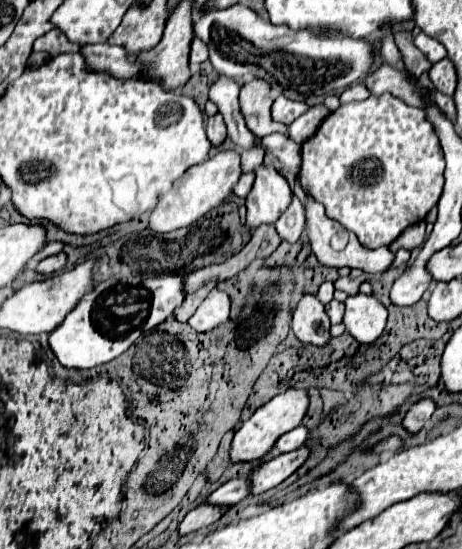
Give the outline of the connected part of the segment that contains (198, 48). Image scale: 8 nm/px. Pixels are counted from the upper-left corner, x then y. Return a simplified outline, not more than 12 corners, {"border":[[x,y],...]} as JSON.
{"border":[[201,39],[191,43],[191,65],[199,67],[207,61],[205,43]]}

